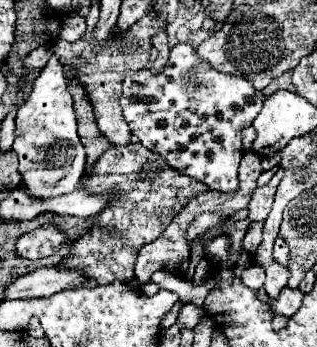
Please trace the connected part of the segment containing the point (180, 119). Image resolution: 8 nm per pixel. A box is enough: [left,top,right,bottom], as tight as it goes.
[121,43,265,191]

